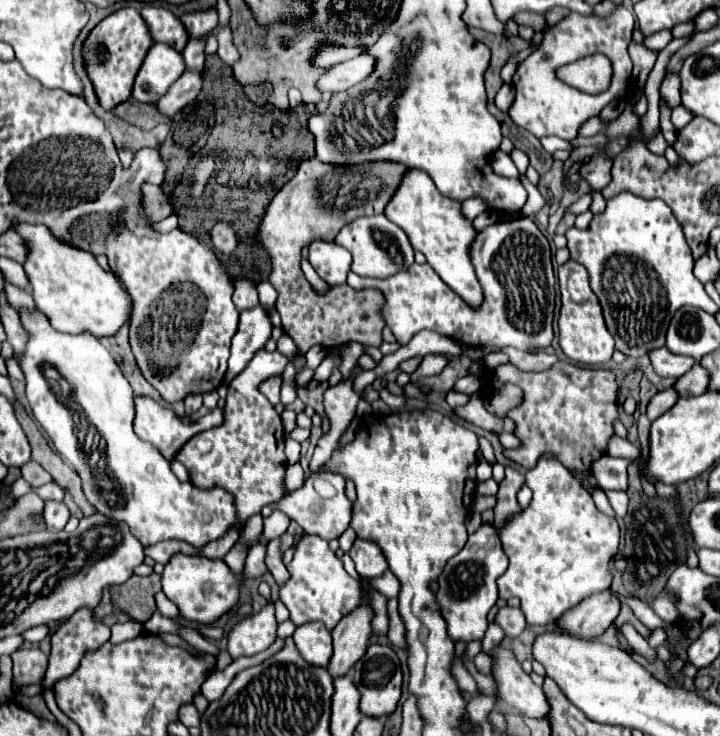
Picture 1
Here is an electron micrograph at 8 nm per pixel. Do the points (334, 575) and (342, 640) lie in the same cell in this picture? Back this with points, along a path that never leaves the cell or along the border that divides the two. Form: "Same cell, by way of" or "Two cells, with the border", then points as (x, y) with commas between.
Two cells, with the border (330, 630), (333, 630), (341, 619), (344, 619), (350, 612), (361, 607), (362, 604), (366, 604), (366, 606)

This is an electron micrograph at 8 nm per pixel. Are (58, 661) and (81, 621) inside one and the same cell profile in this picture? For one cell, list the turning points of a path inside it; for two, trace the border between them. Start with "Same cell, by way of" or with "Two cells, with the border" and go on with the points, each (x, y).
Same cell, by way of (74, 655)

